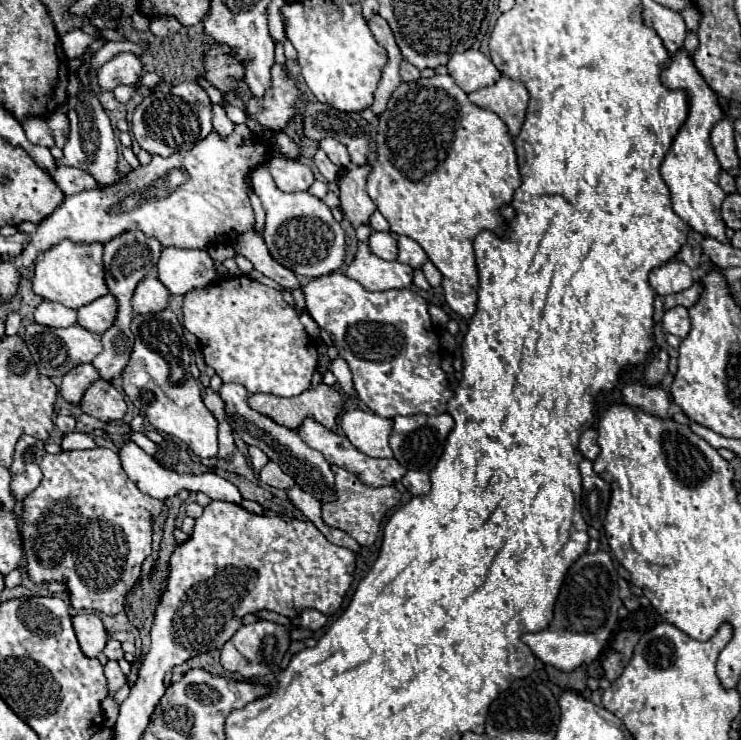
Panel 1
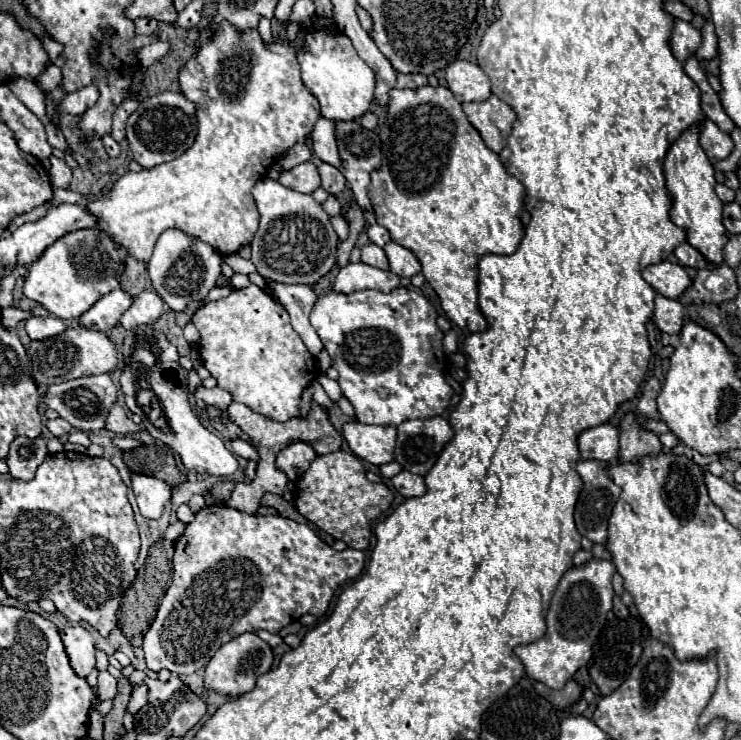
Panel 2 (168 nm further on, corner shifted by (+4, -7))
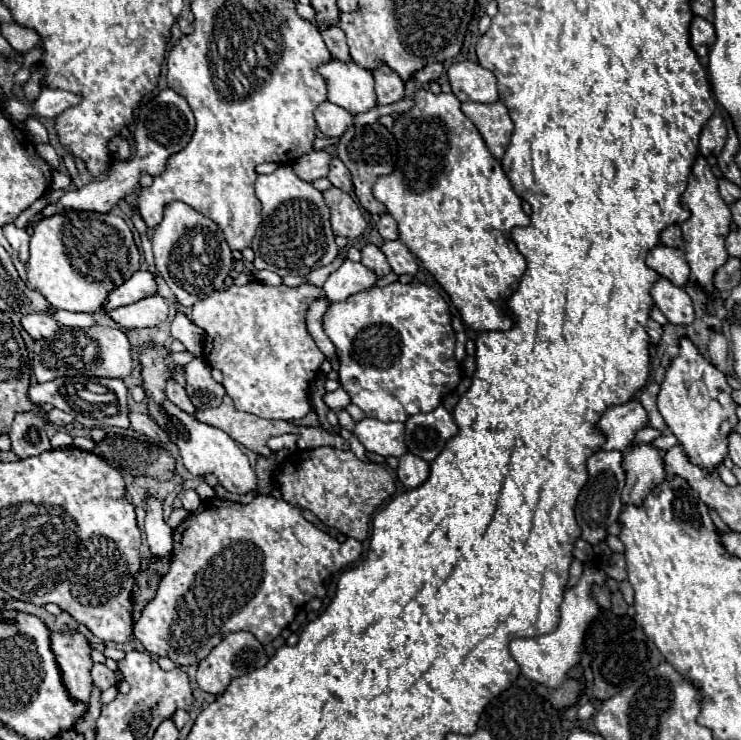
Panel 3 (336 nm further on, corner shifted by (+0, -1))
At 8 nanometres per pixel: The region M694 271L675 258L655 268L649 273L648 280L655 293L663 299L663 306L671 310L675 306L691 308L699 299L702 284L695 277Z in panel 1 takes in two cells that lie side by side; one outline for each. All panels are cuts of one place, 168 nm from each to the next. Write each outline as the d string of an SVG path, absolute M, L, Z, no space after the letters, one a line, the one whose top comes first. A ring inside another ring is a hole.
M675 258L670 262L655 268L649 273L648 280L651 283L655 293L661 297L667 297L668 294L677 294L683 290L691 288L697 281L694 271Z
M697 279L691 288L677 292L677 294L668 294L667 297L662 297L663 306L665 306L666 310L671 310L675 306L683 306L686 309L691 308L696 304L701 292L702 284Z

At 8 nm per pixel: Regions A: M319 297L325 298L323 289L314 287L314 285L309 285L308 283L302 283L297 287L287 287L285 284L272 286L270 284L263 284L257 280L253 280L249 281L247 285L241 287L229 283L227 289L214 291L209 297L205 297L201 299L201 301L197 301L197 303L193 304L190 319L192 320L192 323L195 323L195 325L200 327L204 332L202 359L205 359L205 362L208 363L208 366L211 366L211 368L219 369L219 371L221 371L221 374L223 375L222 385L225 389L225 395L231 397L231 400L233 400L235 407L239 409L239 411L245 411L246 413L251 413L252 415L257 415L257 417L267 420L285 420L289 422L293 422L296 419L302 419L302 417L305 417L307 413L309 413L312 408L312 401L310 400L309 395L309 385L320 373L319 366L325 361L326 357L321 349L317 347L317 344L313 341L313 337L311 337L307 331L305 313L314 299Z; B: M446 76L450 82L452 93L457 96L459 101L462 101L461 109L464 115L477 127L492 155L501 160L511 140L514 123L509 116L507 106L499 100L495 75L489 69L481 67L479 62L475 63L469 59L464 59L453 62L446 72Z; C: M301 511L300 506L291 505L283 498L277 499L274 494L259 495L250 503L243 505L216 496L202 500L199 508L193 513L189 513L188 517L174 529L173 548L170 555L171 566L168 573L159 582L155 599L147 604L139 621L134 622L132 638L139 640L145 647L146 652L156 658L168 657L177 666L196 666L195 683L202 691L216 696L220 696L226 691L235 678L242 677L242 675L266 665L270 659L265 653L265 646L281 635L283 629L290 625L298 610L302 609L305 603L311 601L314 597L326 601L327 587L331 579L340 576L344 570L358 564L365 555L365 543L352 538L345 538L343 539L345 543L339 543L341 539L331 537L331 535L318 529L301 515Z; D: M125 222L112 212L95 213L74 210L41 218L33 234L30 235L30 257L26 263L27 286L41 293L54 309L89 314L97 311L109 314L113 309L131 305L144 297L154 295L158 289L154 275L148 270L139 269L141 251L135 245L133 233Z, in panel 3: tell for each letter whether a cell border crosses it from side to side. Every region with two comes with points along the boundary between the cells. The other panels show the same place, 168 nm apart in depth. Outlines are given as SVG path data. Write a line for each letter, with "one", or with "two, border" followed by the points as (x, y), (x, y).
A: one
B: two, border (498, 100), (493, 102), (466, 100), (462, 102)
C: two, border (264, 646), (248, 630), (229, 632), (197, 666)
D: two, border (140, 270), (137, 270), (108, 293), (101, 307), (102, 310)

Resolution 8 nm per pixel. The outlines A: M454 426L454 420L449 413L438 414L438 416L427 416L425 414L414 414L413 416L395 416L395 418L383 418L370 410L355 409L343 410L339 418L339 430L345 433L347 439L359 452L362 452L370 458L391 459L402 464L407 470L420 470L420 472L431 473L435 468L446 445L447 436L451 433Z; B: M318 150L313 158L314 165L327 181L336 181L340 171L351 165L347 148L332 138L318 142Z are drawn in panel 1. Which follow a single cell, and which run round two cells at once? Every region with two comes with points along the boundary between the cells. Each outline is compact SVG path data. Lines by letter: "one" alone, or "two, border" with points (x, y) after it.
A: two, border (392, 419), (388, 443), (394, 456)
B: two, border (318, 148), (329, 158), (341, 169)

